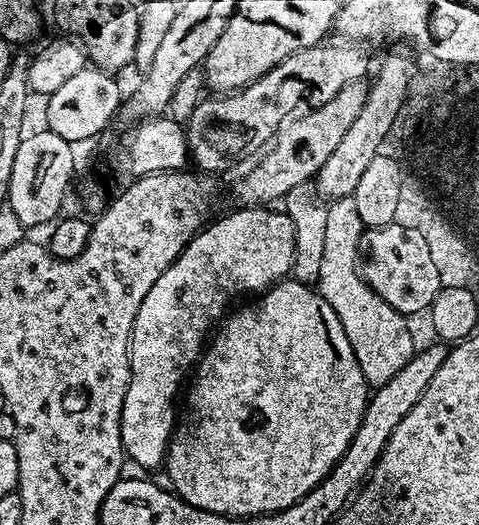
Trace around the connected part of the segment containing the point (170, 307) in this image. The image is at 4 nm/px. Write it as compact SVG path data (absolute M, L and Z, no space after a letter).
M248 206L235 208L232 214L217 218L204 226L180 252L177 260L157 276L153 288L149 288L149 296L145 296L145 300L141 300L141 308L137 308L137 320L133 320L131 379L121 408L121 440L124 455L147 470L164 465L167 444L177 425L175 397L179 394L179 385L183 377L185 382L189 371L198 363L217 323L228 313L231 298L239 298L242 294L254 295L284 281L294 264L294 225L287 213L277 212L275 208Z

